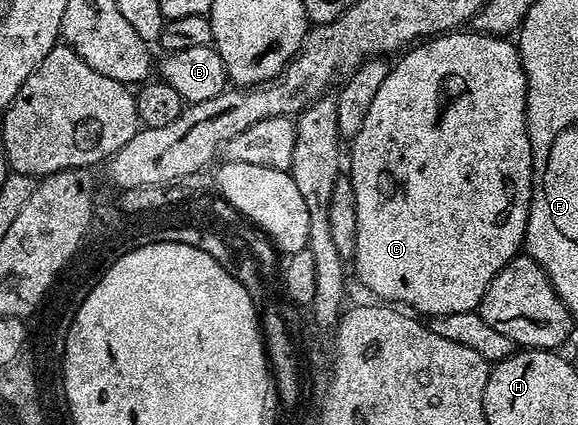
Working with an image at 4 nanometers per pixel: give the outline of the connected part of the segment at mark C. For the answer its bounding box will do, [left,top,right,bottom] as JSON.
[350,29,532,317]

